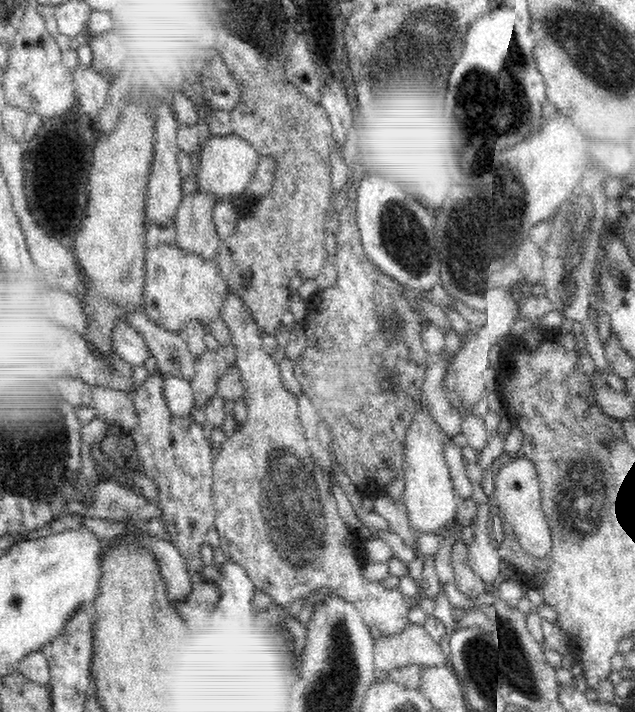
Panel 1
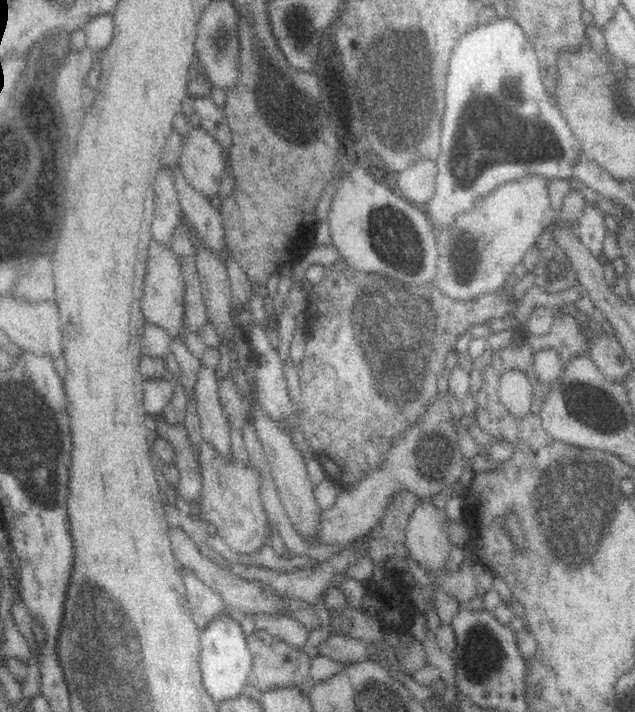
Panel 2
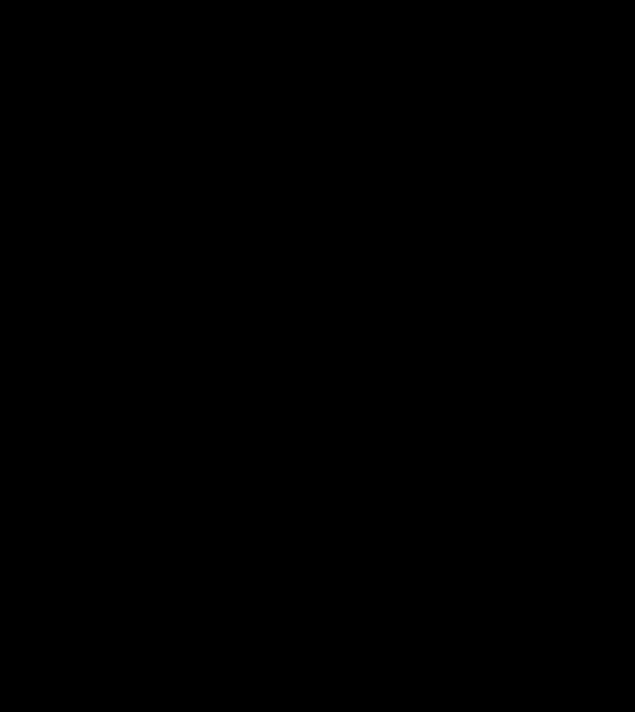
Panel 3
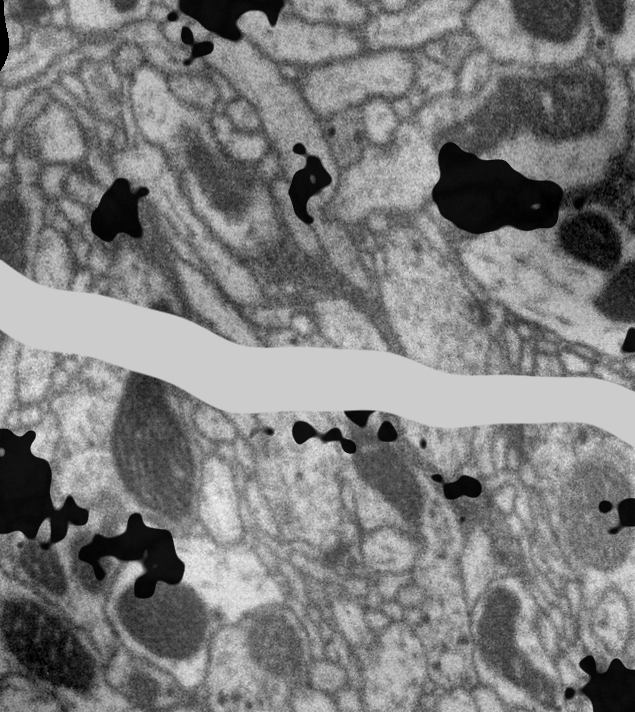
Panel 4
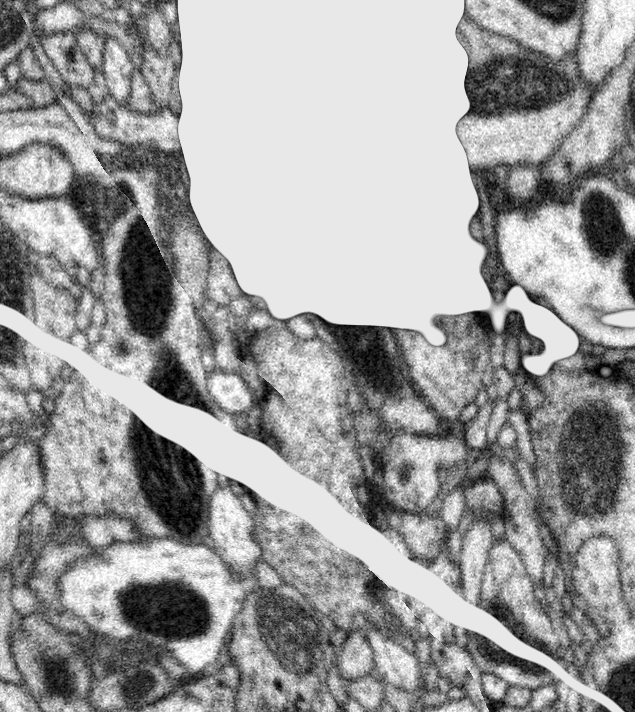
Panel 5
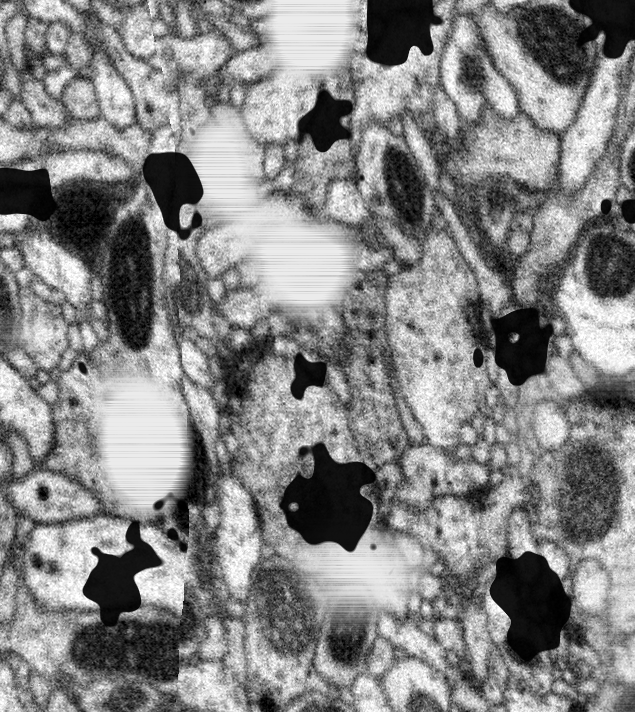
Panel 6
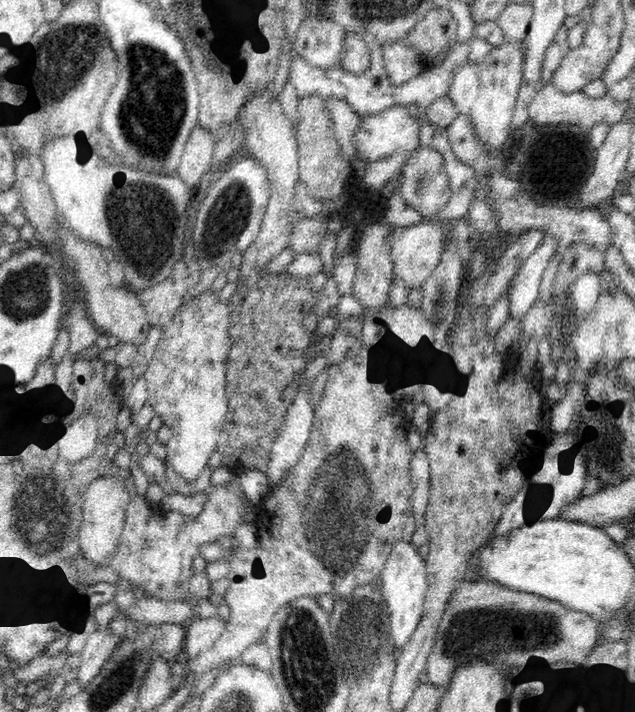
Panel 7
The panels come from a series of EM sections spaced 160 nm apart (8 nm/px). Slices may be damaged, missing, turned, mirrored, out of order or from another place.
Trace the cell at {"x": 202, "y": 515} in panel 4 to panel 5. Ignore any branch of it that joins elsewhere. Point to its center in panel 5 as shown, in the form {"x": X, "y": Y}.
{"x": 230, "y": 522}

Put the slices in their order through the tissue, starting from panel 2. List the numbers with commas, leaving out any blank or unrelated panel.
2, 1, 7, 6, 5, 4

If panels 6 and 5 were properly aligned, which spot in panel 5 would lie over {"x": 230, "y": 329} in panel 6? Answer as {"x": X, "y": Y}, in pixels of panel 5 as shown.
{"x": 235, "y": 306}

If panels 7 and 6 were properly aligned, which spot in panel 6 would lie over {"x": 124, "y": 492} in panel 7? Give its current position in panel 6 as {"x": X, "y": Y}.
{"x": 503, "y": 481}

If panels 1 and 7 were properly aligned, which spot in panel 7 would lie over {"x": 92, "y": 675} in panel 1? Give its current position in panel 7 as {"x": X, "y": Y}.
{"x": 548, "y": 650}

